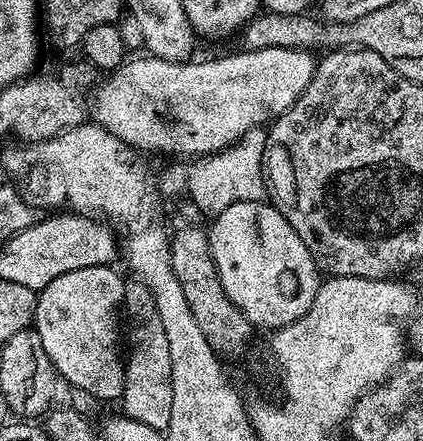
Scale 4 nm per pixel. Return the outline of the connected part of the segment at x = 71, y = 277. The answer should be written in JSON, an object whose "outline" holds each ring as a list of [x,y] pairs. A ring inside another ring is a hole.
{"outline":[[[111,265],[83,267],[53,279],[53,282],[47,284],[36,296],[33,322],[56,374],[62,380],[64,378],[73,386],[103,401],[118,400],[124,389],[125,361],[121,350],[121,310],[127,285],[114,269]]]}

